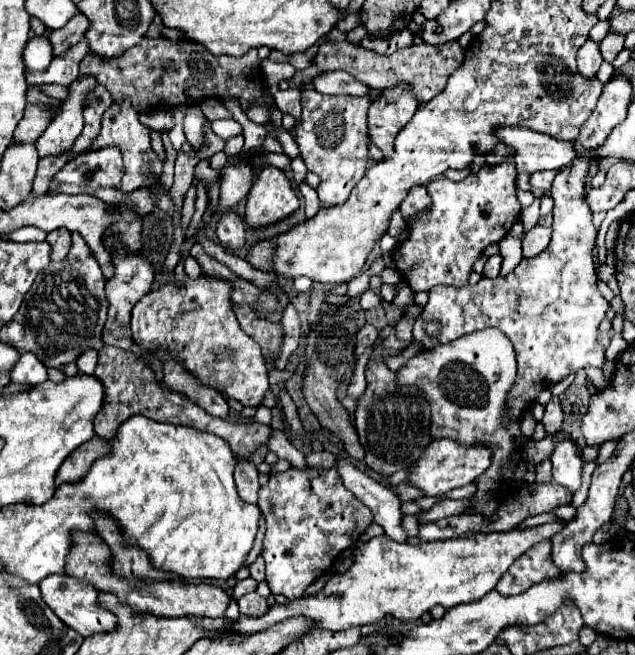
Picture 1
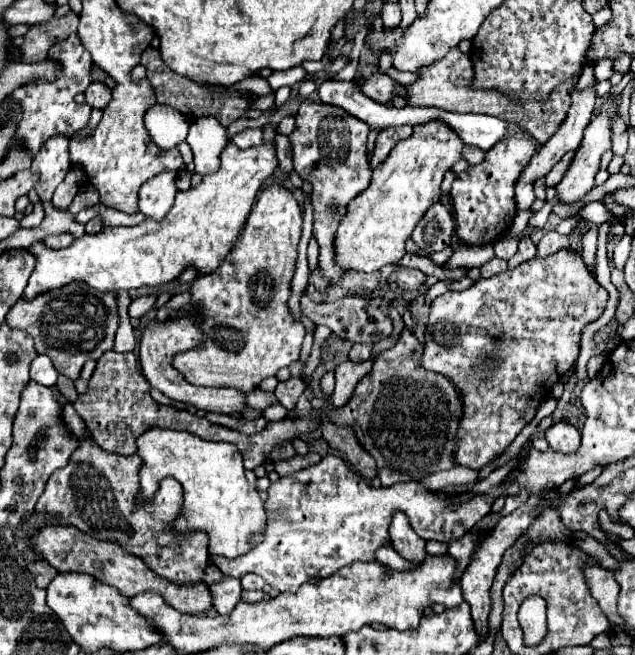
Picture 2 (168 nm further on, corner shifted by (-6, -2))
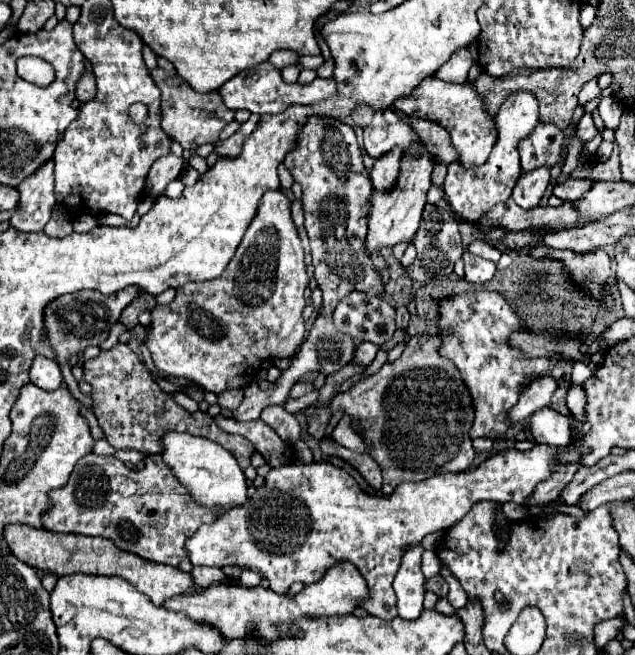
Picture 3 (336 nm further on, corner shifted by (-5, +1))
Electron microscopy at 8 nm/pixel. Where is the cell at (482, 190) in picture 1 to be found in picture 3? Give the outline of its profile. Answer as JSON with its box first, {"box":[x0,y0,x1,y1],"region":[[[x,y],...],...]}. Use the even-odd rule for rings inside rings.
{"box":[444,92,540,222],"region":[[[516,92],[514,96],[510,96],[506,100],[506,104],[502,104],[502,108],[494,120],[496,120],[498,138],[490,152],[490,158],[484,164],[474,166],[474,168],[464,168],[460,162],[458,164],[452,162],[448,166],[444,192],[446,192],[454,212],[466,222],[480,222],[480,218],[488,210],[492,210],[496,204],[502,204],[510,198],[512,188],[514,188],[518,176],[522,174],[518,144],[524,138],[528,138],[534,132],[534,128],[540,124],[538,104],[534,104],[534,96],[530,96],[530,92]]]}

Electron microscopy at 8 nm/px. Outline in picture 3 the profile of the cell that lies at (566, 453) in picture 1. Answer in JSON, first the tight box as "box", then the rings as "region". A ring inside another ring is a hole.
{"box":[530,408,574,446],"region":[[[542,408],[536,414],[532,414],[530,432],[536,442],[550,446],[568,446],[574,438],[570,418],[558,414],[552,408]]]}

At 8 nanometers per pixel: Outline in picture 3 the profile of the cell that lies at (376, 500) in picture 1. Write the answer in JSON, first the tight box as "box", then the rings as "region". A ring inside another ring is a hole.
{"box":[394,544,426,620],"region":[[[422,544],[408,546],[406,552],[402,554],[402,564],[394,578],[394,592],[398,598],[398,616],[406,620],[416,620],[422,612],[424,580],[426,580],[420,570],[422,552],[424,552]]]}

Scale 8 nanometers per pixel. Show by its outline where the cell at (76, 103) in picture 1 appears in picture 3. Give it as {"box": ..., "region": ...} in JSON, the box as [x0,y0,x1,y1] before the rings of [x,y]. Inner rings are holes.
{"box":[10,160,54,232],"region":[[[46,160],[20,186],[20,210],[10,218],[10,224],[22,232],[42,232],[50,220],[54,196],[54,160]]]}

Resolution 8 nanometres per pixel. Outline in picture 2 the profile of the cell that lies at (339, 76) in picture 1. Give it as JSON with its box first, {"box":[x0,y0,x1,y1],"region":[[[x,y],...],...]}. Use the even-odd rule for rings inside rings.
{"box":[359,73,407,105],"region":[[[375,73],[373,77],[365,79],[363,85],[359,85],[359,89],[361,93],[365,93],[367,97],[371,97],[381,105],[389,105],[395,95],[407,99],[407,87],[403,85],[395,87],[395,81],[389,75],[381,75],[381,73]]]}

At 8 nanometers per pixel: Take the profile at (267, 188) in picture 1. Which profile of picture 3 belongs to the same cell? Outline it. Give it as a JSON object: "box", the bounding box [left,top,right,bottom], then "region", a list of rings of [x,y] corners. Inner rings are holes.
{"box":[146,190,308,394],"region":[[[270,190],[262,196],[256,216],[250,222],[226,272],[214,280],[184,284],[176,290],[176,298],[170,304],[156,306],[152,310],[152,330],[148,332],[146,346],[156,368],[174,378],[188,378],[204,390],[216,394],[230,388],[246,388],[244,382],[252,382],[262,362],[272,358],[292,358],[302,344],[306,336],[302,320],[302,310],[306,306],[304,288],[308,282],[304,250],[290,216],[290,200],[282,190]]]}

